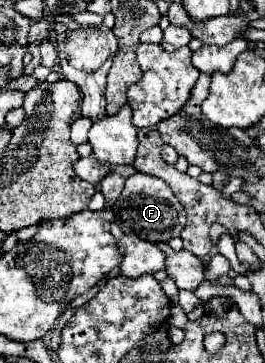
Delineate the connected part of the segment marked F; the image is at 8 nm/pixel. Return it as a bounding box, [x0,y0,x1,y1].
[114,172,186,244]

